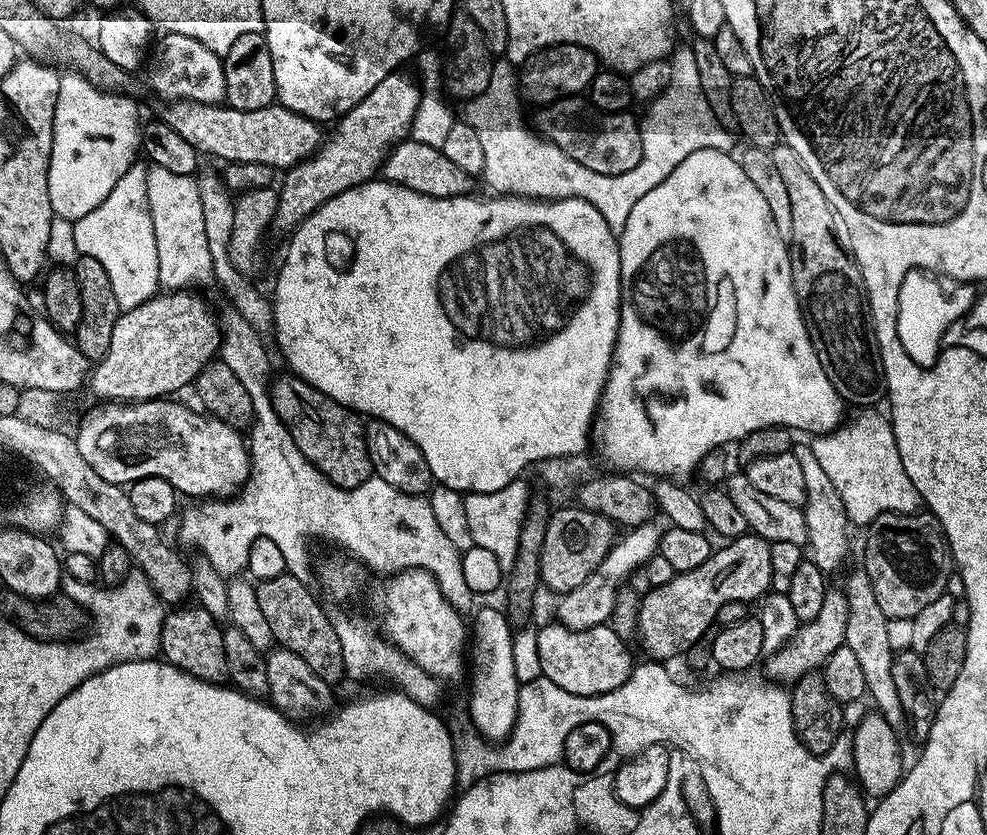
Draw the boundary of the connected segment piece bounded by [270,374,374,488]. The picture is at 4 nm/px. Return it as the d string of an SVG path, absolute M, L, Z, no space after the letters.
M285 374L277 375L271 381L270 391L272 401L276 407L276 413L282 418L286 430L294 438L298 450L306 454L306 458L314 465L317 470L326 477L335 488L352 488L360 483L366 482L374 476L372 459L368 453L368 437L366 435L365 425L360 425L361 417L351 410L345 410L341 404L334 402L326 394L322 394L314 386L310 386L299 376Z

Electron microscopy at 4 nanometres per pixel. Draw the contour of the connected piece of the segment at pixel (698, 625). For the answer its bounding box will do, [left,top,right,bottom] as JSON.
[636,534,772,662]

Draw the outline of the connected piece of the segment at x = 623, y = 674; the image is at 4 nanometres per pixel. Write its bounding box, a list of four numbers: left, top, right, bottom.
[535,622,634,695]

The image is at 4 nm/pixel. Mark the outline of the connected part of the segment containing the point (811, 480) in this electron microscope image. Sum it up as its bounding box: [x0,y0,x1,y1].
[794,443,850,574]

